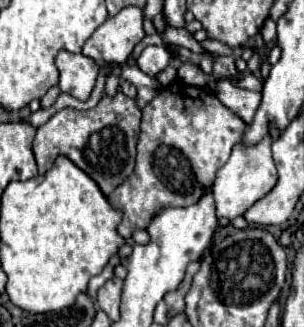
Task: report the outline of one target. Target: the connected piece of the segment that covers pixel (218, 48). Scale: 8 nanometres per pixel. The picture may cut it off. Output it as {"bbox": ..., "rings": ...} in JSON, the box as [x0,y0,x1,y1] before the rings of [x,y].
{"bbox":[199,38,231,56],"rings":[[[207,38],[207,40],[199,42],[199,44],[201,44],[207,52],[213,52],[213,54],[217,54],[217,56],[221,56],[221,54],[229,54],[229,52],[231,52],[229,46],[225,46],[225,44],[217,42],[217,40],[211,40],[211,38]]]}

